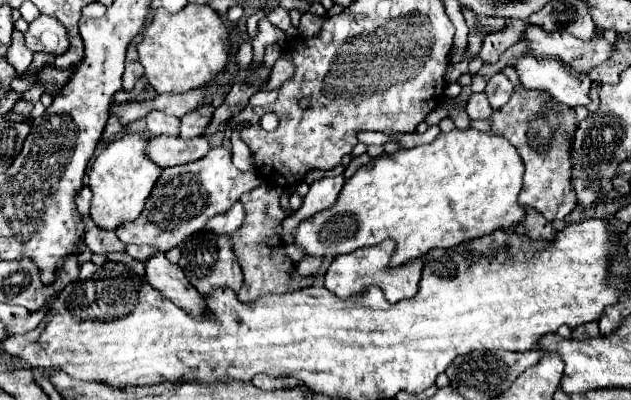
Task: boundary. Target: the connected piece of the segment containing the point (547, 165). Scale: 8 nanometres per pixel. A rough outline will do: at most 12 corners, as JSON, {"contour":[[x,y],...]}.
{"contour":[[515,87],[491,133],[525,165],[519,203],[547,221],[575,209],[575,111]]}

